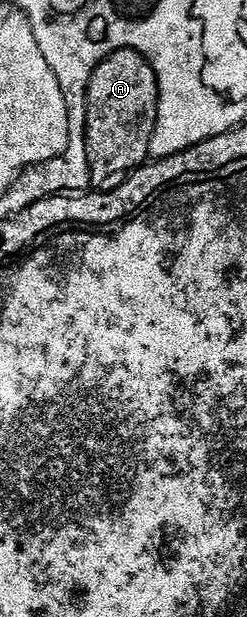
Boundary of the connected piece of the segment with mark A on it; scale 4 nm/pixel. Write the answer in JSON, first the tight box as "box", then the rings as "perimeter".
{"box":[86,51,158,189],"perimeter":[[[110,51],[90,73],[86,87],[86,154],[89,188],[118,189],[151,160],[150,140],[158,118],[158,80],[141,51]]]}

